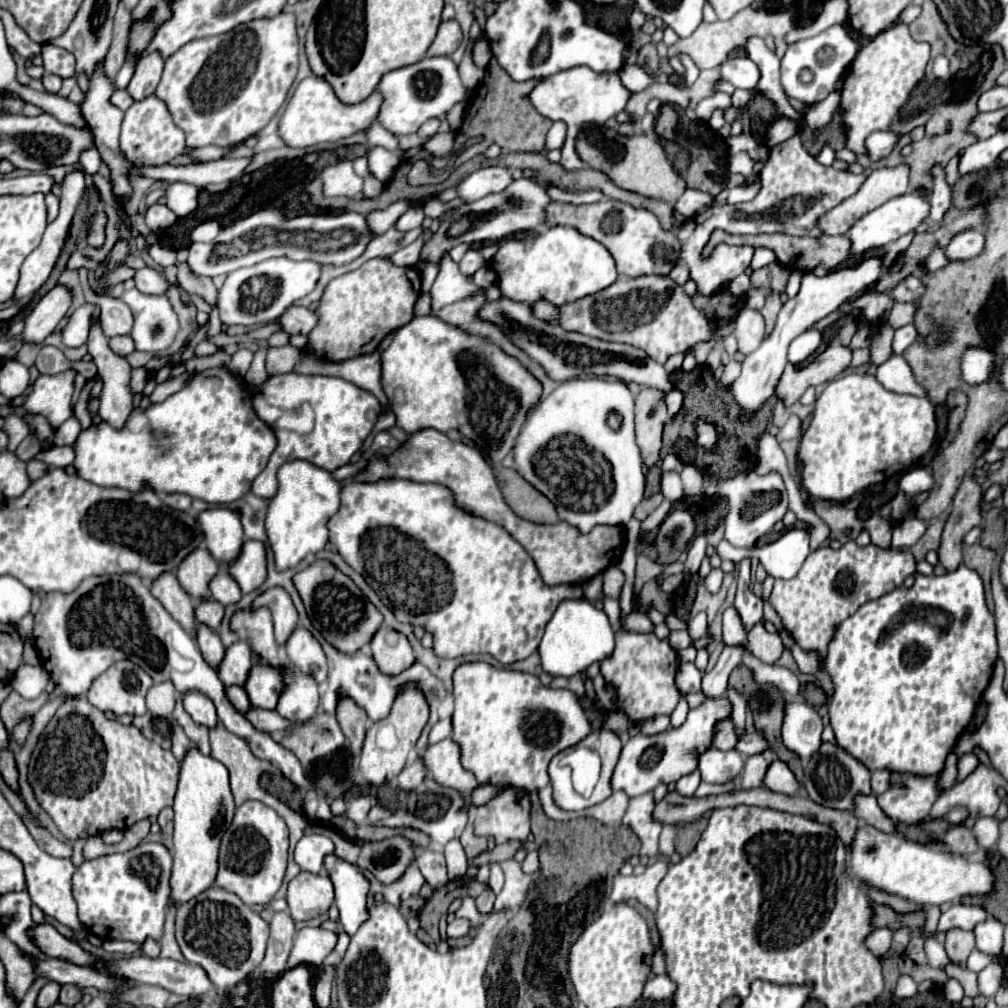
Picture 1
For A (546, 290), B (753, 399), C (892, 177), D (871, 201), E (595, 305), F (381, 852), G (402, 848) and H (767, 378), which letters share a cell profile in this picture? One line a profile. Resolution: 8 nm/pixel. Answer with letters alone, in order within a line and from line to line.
A
B H
C D
E
F G

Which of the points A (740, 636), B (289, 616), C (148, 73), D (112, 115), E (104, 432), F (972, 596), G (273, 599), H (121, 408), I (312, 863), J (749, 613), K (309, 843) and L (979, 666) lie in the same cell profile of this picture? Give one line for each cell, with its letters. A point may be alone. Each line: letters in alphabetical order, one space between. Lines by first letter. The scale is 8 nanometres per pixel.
A
B G
C
D
E
F L
H
I K
J

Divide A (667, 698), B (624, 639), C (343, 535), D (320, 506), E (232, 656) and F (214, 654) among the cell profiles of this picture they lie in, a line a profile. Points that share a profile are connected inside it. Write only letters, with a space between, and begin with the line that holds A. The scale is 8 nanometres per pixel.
A B
C
D
E
F

